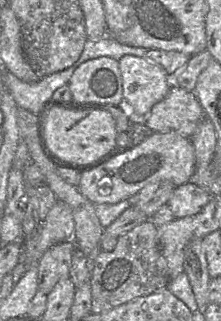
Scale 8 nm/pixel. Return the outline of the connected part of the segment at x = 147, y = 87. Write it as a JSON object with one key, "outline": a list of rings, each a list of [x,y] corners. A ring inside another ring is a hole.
{"outline":[[[124,55],[118,60],[122,76],[123,106],[129,118],[145,118],[172,86],[172,78],[145,57]]]}

